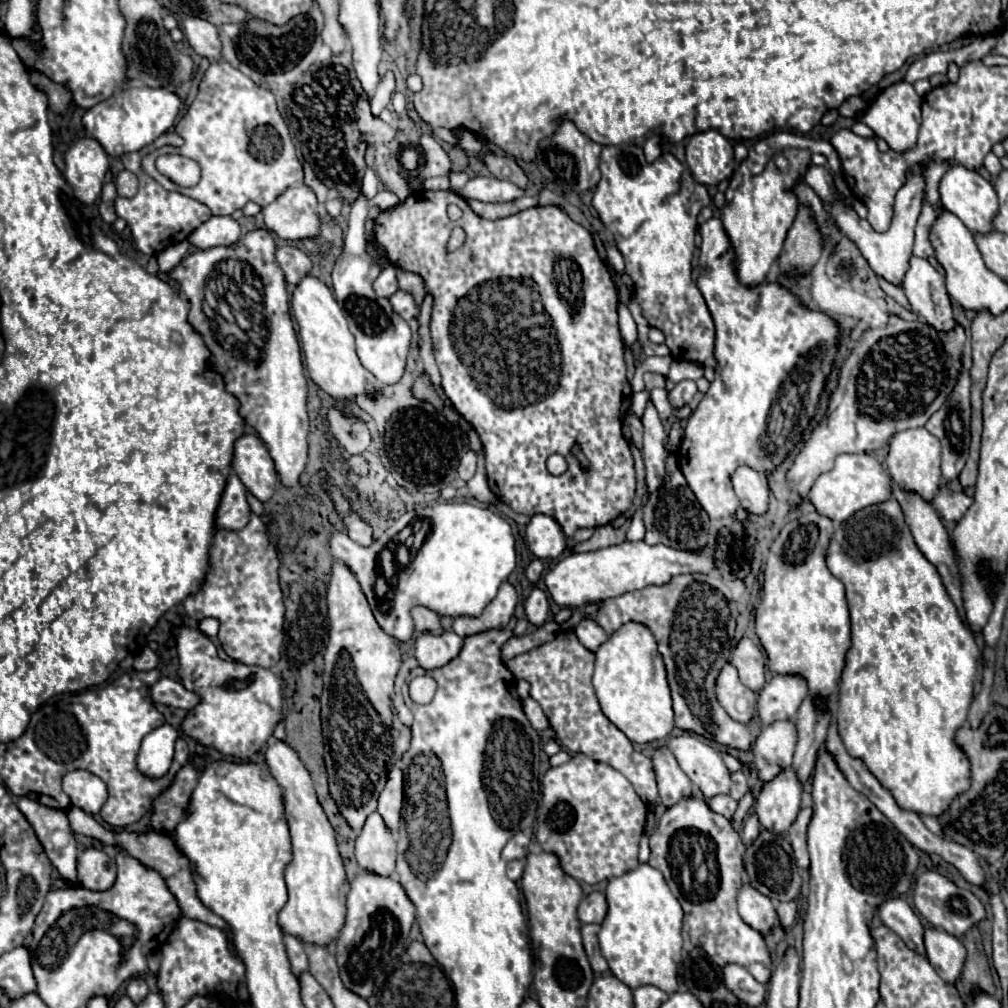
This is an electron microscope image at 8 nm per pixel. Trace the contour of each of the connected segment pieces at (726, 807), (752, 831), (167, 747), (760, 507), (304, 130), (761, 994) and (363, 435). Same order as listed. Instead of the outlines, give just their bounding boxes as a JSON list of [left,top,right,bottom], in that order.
[[709,795,737,819],[741,813,759,845],[137,723,177,779],[733,465,769,515],[291,51,367,205],[723,965,765,1007],[327,407,371,453]]

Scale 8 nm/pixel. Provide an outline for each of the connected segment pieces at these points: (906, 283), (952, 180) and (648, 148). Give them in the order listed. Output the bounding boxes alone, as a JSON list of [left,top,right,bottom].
[[901,257,955,329],[939,165,999,233],[643,135,663,163]]

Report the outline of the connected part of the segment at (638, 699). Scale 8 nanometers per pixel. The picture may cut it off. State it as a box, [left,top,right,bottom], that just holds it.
[593,621,673,743]

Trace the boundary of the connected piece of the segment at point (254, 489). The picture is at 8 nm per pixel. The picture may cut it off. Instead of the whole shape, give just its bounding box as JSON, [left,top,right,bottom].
[233,433,277,501]

